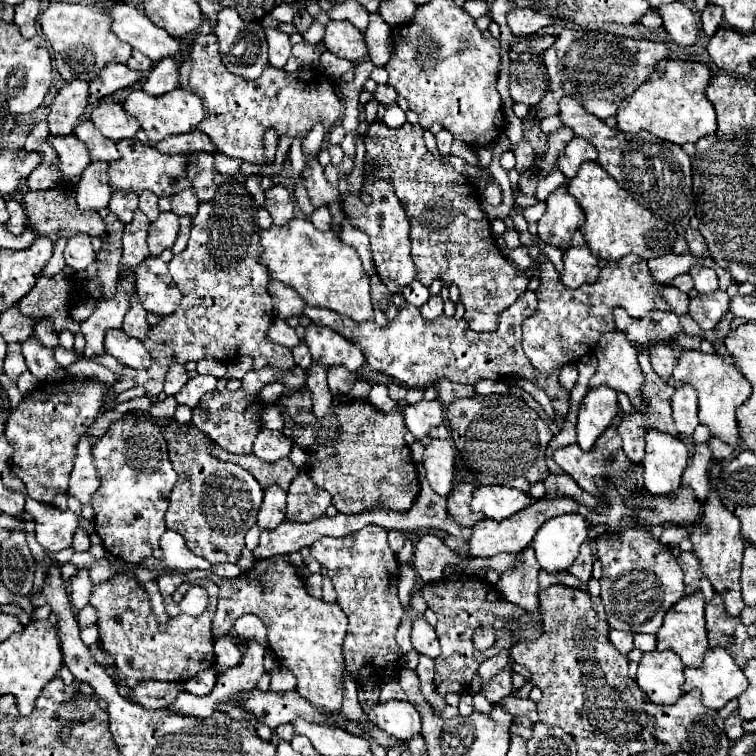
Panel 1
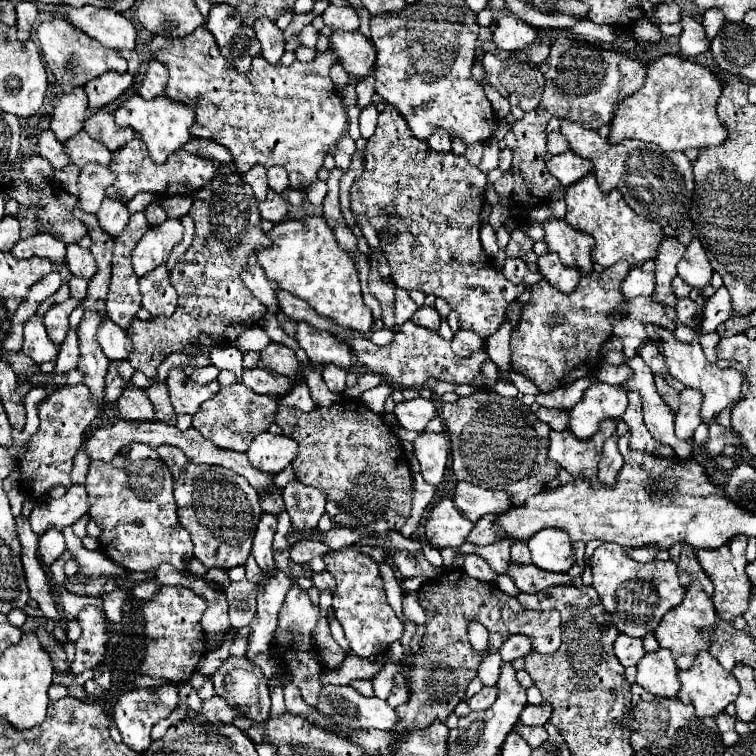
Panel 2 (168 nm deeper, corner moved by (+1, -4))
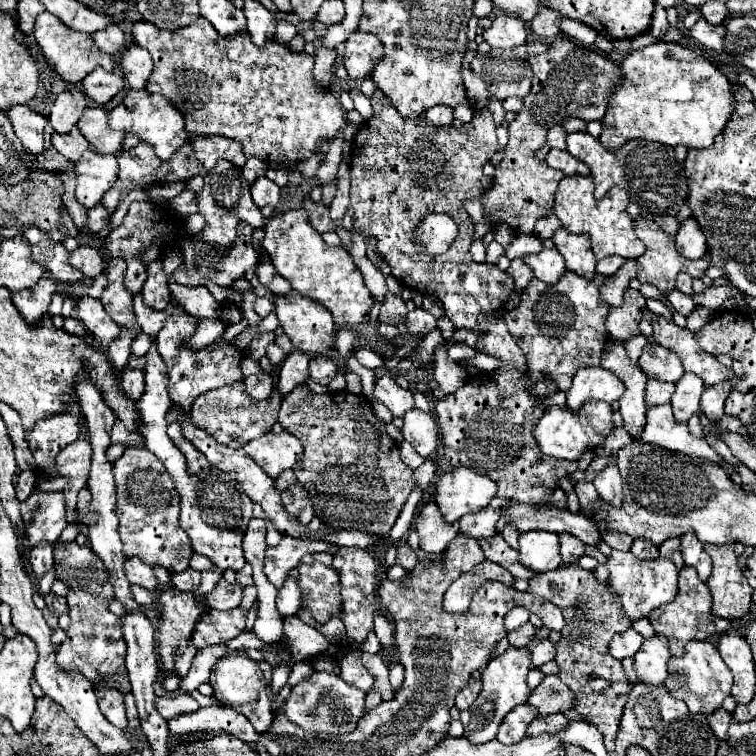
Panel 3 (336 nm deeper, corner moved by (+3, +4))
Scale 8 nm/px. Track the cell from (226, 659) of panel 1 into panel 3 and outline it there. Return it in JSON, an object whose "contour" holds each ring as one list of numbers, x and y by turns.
{"contour":[[229,653,215,663,209,683,215,691,213,693,215,699,221,701,221,705,231,705,231,707,239,709,239,713,243,713,251,721,251,725,257,729,257,733,269,731,269,725,273,723,273,711,271,711,271,701,267,697,263,673,261,673,257,661,245,657,243,653]]}

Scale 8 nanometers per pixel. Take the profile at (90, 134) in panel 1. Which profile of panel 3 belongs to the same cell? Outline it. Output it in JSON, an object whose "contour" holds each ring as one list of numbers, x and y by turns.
{"contour":[[75,127,73,131,65,133,65,135,53,133,51,143,53,143,53,147,55,147,55,149,65,157,65,159,69,159,69,161,73,161,73,163,81,157,81,153,83,153,83,151,91,149,89,141,81,135,81,131,79,131,77,127]]}

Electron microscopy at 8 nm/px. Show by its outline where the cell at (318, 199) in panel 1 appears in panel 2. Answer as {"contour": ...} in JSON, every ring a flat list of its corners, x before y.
{"contour":[[199,27,195,33,181,39,153,37,149,47,155,59,169,67,165,95,185,101,195,109,191,135,213,139,219,145,227,147,233,155,233,165,237,167,237,173,247,173,253,165,259,163,267,169,279,165,285,171,295,171,303,175,303,189,319,179,317,171,321,169,325,155,333,149,333,145,343,137,343,131,347,129,347,113,329,77,329,69,337,61,337,55,331,49,327,53,317,53,311,63,293,61,289,67,271,65,263,57,259,57,259,63,255,63,247,75,239,75,221,57,215,37,205,27]]}

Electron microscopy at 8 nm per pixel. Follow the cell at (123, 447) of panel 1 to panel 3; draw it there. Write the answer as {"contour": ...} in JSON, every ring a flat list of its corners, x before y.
{"contour":[[131,447,113,463,117,487,119,537,125,557,139,557,145,565,165,567,169,573,181,573,189,567,193,555,189,535,179,527,181,499,165,465,147,449]]}

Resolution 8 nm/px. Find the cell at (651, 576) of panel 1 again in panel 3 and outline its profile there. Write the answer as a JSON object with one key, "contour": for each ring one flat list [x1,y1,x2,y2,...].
{"contour":[[613,551,607,559,607,567,611,571,609,583,617,591,623,611,631,621,647,617,655,607,671,603,677,595,677,567,665,557,639,559,629,551]]}

